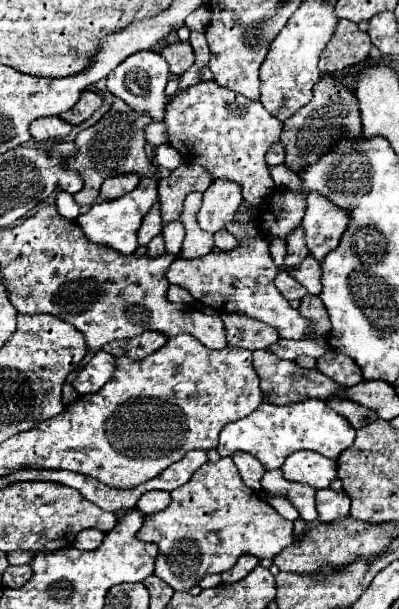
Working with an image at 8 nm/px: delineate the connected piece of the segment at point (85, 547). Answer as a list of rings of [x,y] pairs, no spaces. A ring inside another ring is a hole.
[[[84,529],[82,533],[78,533],[74,547],[82,549],[82,551],[92,551],[102,543],[102,537],[104,537],[104,533],[98,529]]]

